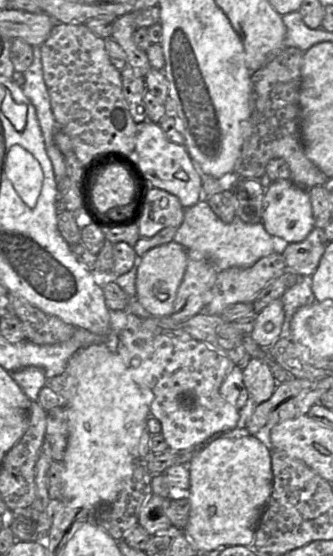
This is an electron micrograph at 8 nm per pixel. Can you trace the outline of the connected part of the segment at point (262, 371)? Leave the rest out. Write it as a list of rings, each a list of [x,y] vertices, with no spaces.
[[[252,358],[243,369],[243,382],[249,399],[258,406],[268,400],[277,387],[270,367],[262,360]]]

